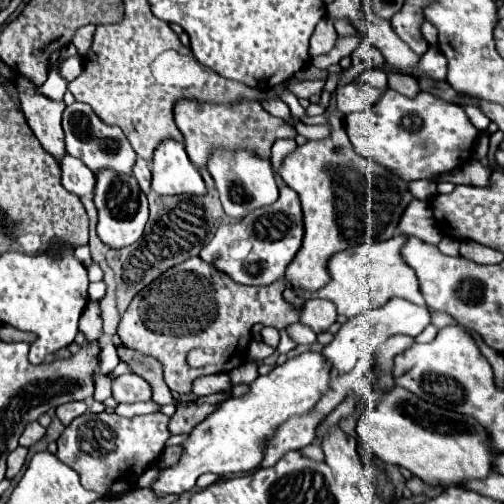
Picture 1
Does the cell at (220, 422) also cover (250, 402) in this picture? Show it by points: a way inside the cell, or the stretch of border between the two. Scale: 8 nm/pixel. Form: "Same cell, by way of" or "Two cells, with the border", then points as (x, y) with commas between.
Same cell, by way of (235, 418)

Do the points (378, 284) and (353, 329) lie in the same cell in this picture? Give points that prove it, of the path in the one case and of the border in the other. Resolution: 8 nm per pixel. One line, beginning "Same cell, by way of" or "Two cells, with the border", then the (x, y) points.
Two cells, with the border (348, 318), (383, 307), (393, 297), (400, 297), (411, 303), (425, 306)

